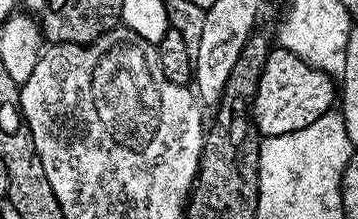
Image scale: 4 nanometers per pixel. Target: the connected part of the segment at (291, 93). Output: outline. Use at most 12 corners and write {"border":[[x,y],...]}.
{"border":[[270,48],[253,100],[262,138],[303,131],[335,81]]}

